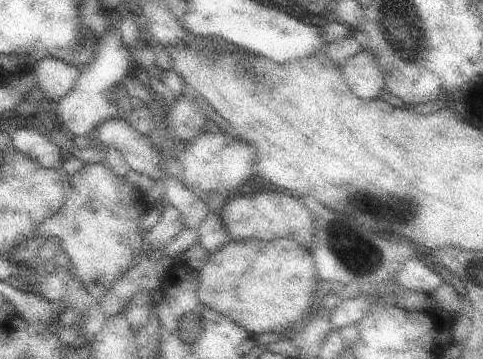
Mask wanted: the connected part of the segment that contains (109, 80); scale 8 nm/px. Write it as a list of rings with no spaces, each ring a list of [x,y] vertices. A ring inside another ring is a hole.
[[[115,27],[107,29],[101,37],[99,37],[99,45],[95,49],[95,59],[91,59],[91,63],[87,63],[83,69],[79,69],[79,77],[75,87],[55,105],[57,107],[57,117],[59,117],[59,127],[75,137],[75,135],[93,135],[95,129],[109,121],[109,119],[121,119],[125,117],[121,107],[113,101],[109,101],[107,93],[111,89],[121,87],[121,81],[131,75],[135,71],[133,67],[133,57],[129,53],[129,49],[125,47],[125,43],[121,41],[121,35]]]

